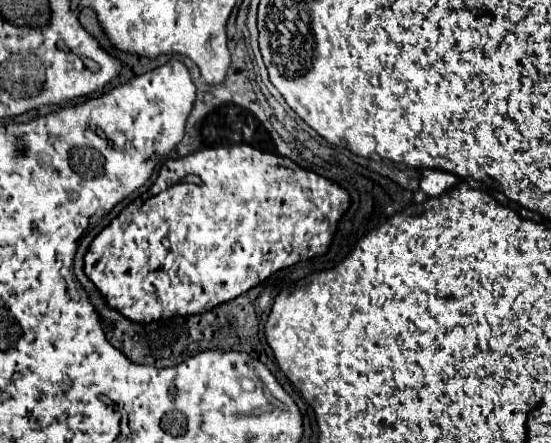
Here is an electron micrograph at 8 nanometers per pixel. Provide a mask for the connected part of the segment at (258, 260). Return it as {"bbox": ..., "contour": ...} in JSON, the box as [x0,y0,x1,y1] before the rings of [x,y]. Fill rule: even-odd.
{"bbox":[84,145,350,323],"contour":[[[219,145],[210,149],[200,149],[188,157],[182,159],[170,159],[164,163],[160,169],[160,175],[156,183],[138,199],[134,199],[102,233],[96,235],[96,239],[90,243],[88,253],[84,257],[84,273],[94,281],[94,285],[100,289],[104,295],[106,303],[120,311],[126,319],[138,321],[138,323],[148,323],[164,317],[178,317],[178,315],[200,315],[210,309],[214,309],[220,303],[232,301],[234,297],[250,291],[258,283],[266,281],[272,273],[290,267],[302,259],[312,259],[318,255],[324,255],[332,243],[336,225],[340,217],[348,211],[350,207],[350,195],[346,189],[336,185],[334,181],[328,181],[326,177],[320,177],[312,171],[306,171],[298,167],[294,161],[288,157],[276,155],[276,153],[266,153],[258,151],[250,145]]]}

